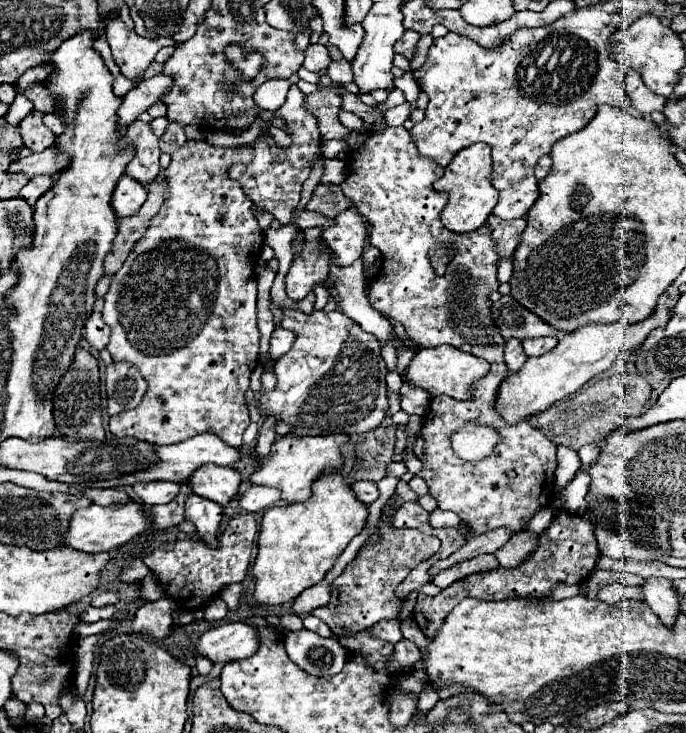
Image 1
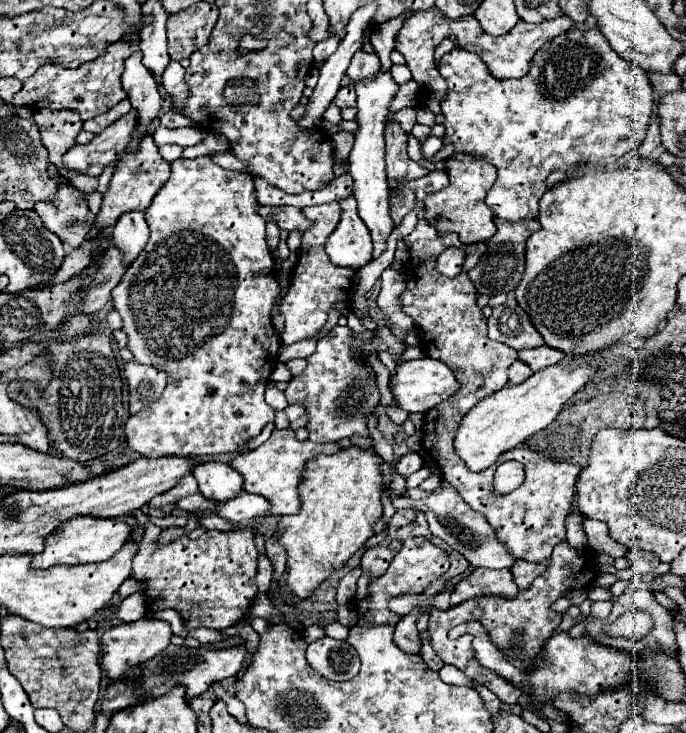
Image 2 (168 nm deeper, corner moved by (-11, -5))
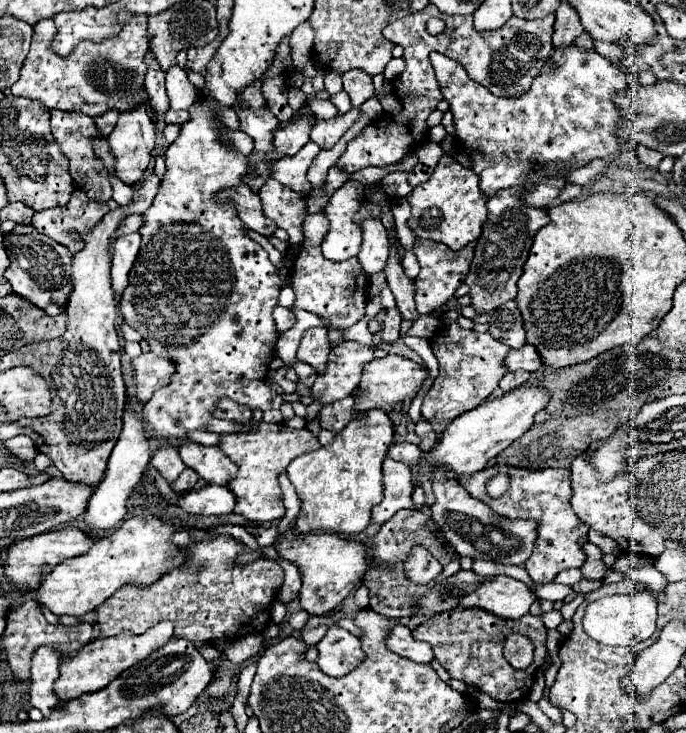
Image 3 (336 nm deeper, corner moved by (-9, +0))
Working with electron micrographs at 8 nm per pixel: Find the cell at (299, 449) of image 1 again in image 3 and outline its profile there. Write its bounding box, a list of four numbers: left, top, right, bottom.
[219,422,321,522]

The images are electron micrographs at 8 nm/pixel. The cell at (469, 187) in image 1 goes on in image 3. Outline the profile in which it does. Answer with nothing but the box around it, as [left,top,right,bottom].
[407,154,487,250]

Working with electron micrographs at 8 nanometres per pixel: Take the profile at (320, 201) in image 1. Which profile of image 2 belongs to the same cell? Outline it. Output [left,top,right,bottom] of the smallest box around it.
[281,201,355,345]

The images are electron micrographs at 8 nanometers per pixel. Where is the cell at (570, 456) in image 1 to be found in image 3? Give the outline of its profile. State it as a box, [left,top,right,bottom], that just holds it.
[581,544,609,580]

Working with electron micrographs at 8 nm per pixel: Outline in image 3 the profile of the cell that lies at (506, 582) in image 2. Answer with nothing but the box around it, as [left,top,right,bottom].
[461,576,535,620]

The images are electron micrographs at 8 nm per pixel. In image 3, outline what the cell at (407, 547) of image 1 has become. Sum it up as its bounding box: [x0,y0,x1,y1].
[405,546,441,584]

